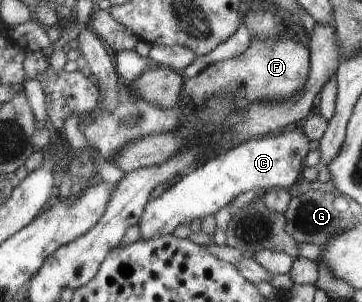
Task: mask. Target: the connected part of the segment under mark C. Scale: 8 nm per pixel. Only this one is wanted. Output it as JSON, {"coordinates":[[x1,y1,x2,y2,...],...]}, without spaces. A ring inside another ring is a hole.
{"coordinates":[[292,127,290,131,279,135,269,134,267,137,250,139,225,153,206,159,180,178,180,181,171,184,163,195,147,203,138,224,140,238,151,241,158,235,173,235,179,225,190,225,196,219,203,221,205,217,217,213,235,197,251,189,257,189,261,193,272,188,296,189,302,178,305,157,309,155,311,147,311,139,301,128]]}

